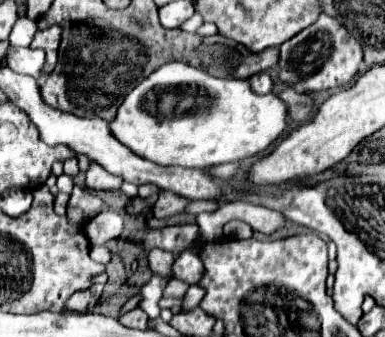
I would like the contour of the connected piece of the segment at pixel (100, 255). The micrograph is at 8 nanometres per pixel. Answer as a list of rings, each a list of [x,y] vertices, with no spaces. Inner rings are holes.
[[[105,245],[105,248],[99,248],[99,249],[95,247],[90,247],[89,255],[92,260],[104,265],[106,265],[112,258],[112,253],[106,247],[106,245]]]

